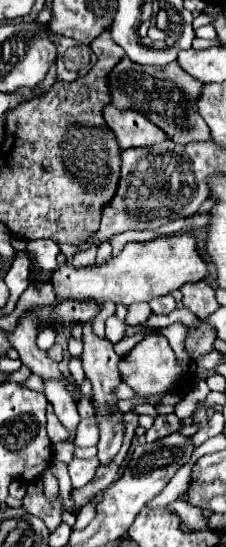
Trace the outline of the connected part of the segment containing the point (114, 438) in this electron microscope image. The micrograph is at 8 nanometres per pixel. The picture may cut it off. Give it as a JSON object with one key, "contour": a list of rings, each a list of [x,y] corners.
{"contour":[[[83,324],[83,370],[85,376],[91,380],[93,384],[93,398],[95,398],[95,422],[99,426],[101,438],[97,444],[97,458],[101,464],[111,462],[115,458],[115,454],[119,452],[121,444],[123,444],[123,436],[125,436],[125,424],[123,418],[125,414],[117,408],[117,396],[115,396],[115,388],[121,384],[121,376],[119,376],[119,360],[121,356],[113,350],[113,344],[107,338],[99,338],[93,334],[91,324]]]}

